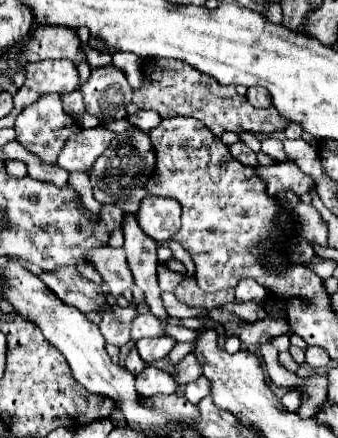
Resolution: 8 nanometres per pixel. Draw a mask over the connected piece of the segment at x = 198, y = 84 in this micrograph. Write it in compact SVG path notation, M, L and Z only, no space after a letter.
M141 60L143 84L133 90L133 104L141 110L155 110L161 118L187 116L203 122L217 138L225 130L231 132L251 132L251 134L275 134L287 126L285 118L279 118L279 112L271 108L255 108L247 102L245 96L235 92L235 86L221 86L211 76L201 74L193 66L175 60Z

